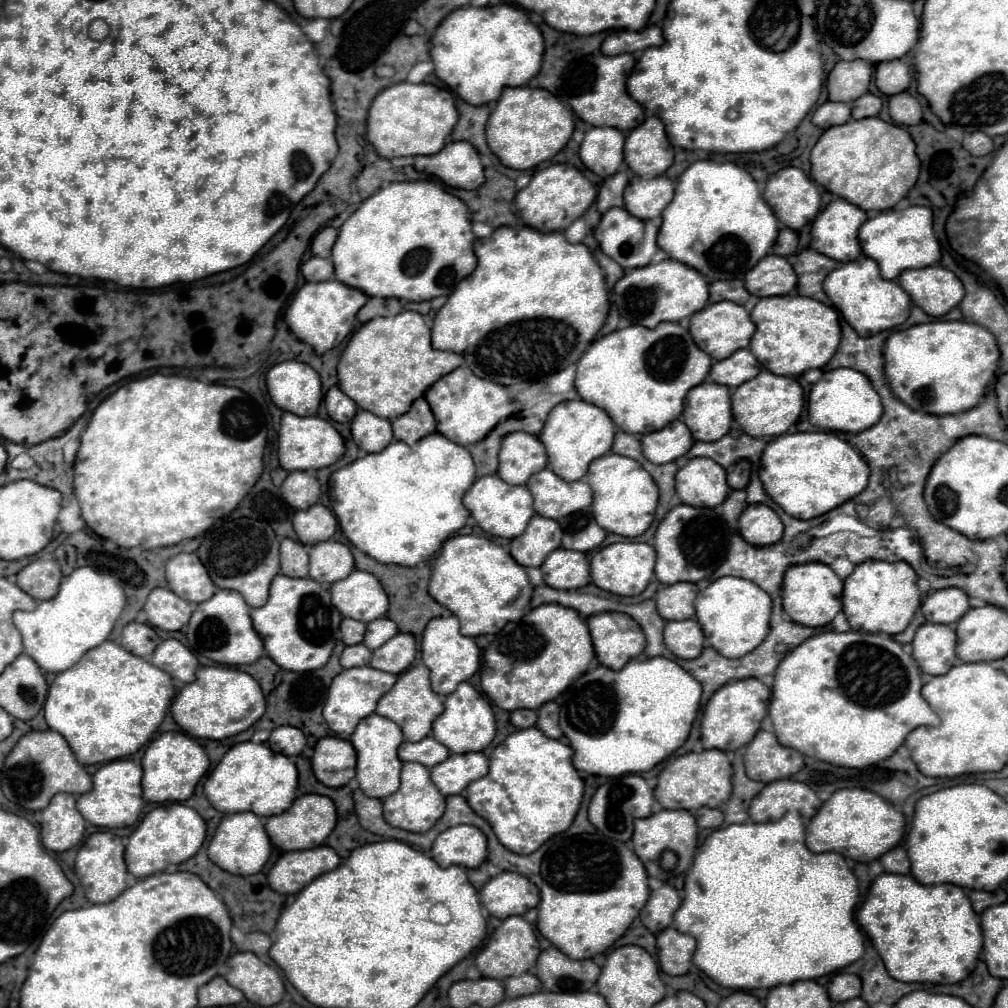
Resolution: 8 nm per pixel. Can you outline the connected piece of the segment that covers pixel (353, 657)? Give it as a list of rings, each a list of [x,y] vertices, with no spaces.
[[[362,643],[358,645],[350,645],[344,649],[342,657],[340,657],[340,663],[344,669],[348,667],[364,667],[370,663],[370,657],[372,657],[372,651],[368,647],[364,647]]]

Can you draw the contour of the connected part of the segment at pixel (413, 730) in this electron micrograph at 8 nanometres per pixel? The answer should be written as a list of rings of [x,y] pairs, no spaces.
[[[422,663],[416,667],[410,667],[408,671],[404,671],[396,685],[378,701],[376,713],[382,717],[392,719],[394,723],[400,725],[404,739],[406,741],[420,741],[424,737],[428,737],[432,733],[432,723],[434,719],[444,711],[444,705],[440,701],[440,697],[432,691],[430,687],[430,679],[428,679],[428,667],[424,667]]]

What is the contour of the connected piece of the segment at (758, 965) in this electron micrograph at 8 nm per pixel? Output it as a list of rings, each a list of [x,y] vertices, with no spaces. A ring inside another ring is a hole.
[[[790,811],[782,819],[774,823],[744,823],[744,825],[728,825],[714,829],[706,841],[698,847],[698,853],[694,857],[694,863],[685,876],[683,890],[686,897],[683,898],[680,909],[674,913],[674,925],[680,933],[688,933],[696,939],[698,947],[692,959],[694,965],[712,981],[716,981],[722,987],[728,989],[770,989],[782,983],[794,983],[802,979],[818,979],[822,975],[834,973],[838,969],[844,969],[846,965],[858,961],[864,953],[864,937],[856,923],[856,903],[858,903],[858,883],[850,867],[846,865],[844,857],[840,853],[812,853],[804,845],[804,821],[798,811]]]

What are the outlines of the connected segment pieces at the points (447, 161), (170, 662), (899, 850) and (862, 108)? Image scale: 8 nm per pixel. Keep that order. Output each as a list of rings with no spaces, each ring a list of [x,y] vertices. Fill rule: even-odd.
[[[448,143],[436,155],[414,157],[414,169],[454,189],[478,189],[484,183],[480,155],[470,143]]]
[[[176,639],[162,641],[152,655],[152,663],[176,681],[192,683],[192,679],[196,679],[194,673],[198,669],[198,659]]]
[[[894,847],[892,851],[884,853],[880,857],[880,863],[884,867],[886,873],[898,873],[898,875],[906,875],[910,871],[910,863],[908,863],[908,857],[906,857],[906,851],[904,847]]]
[[[870,93],[862,95],[852,103],[852,119],[866,119],[866,117],[876,117],[880,113],[882,101]]]

